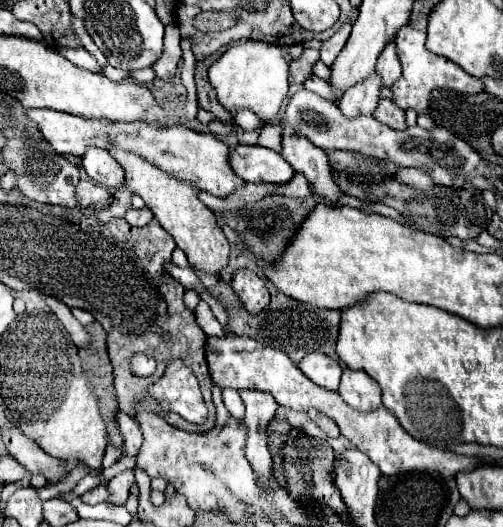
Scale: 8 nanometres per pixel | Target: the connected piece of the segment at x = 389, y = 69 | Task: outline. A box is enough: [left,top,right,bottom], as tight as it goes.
[376,43,402,87]

